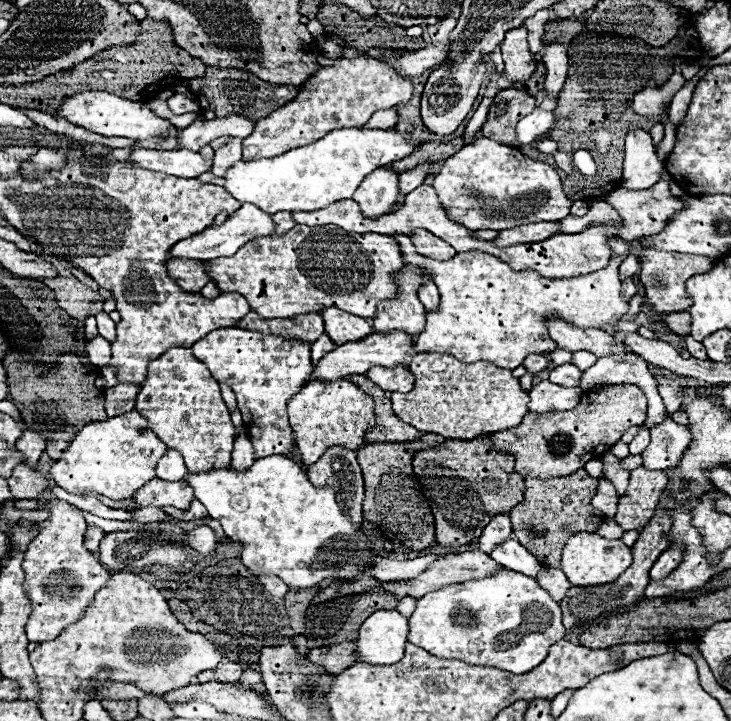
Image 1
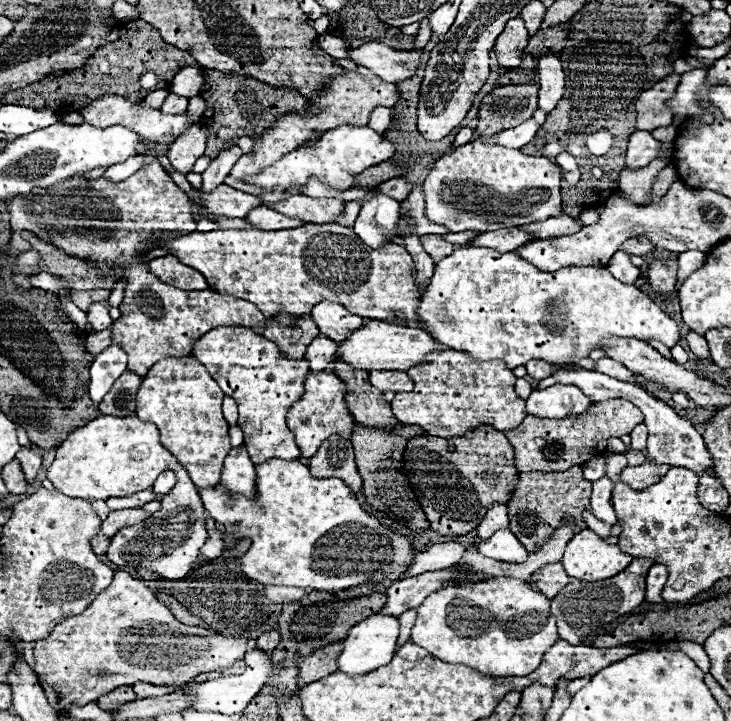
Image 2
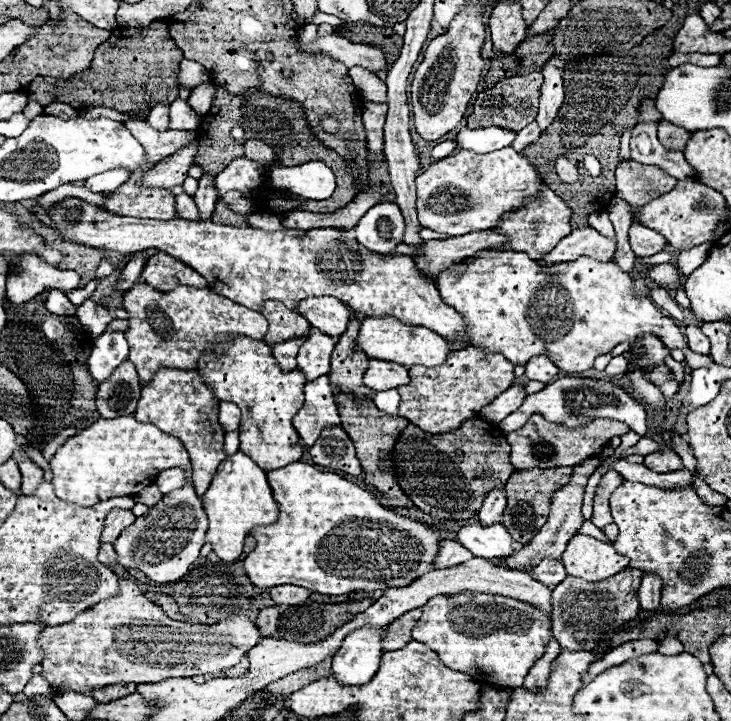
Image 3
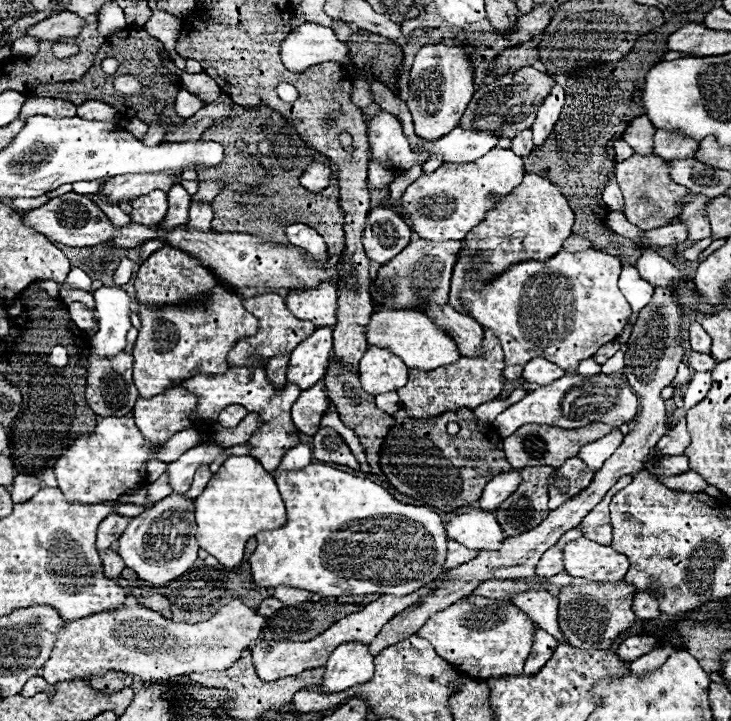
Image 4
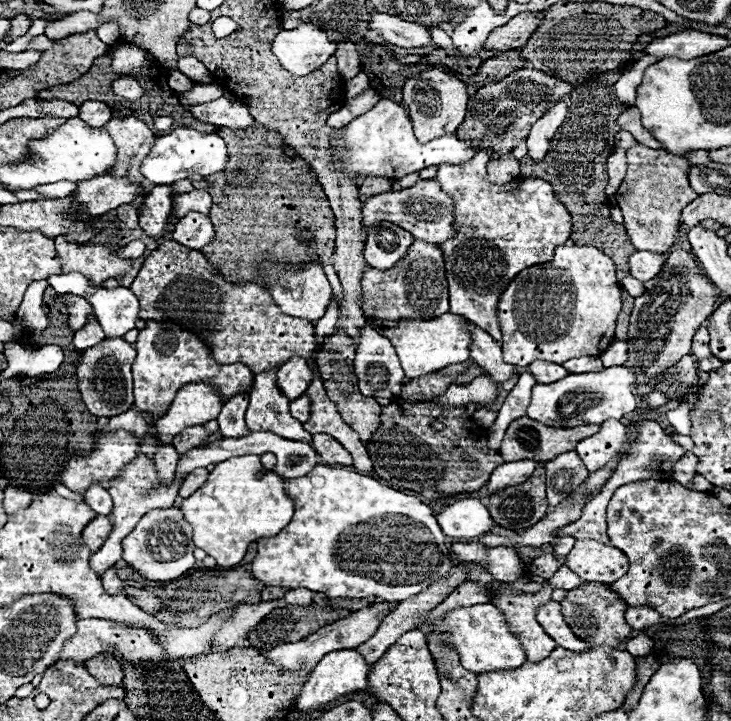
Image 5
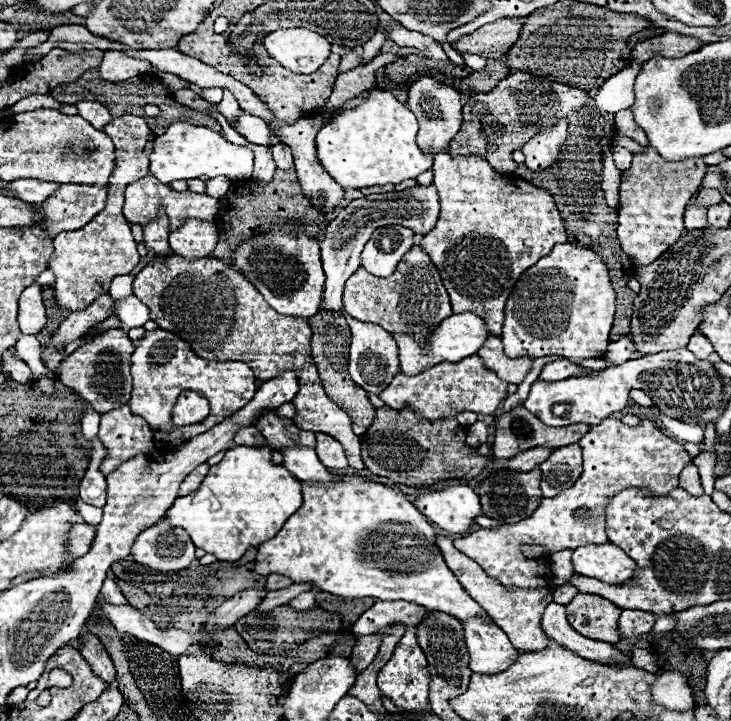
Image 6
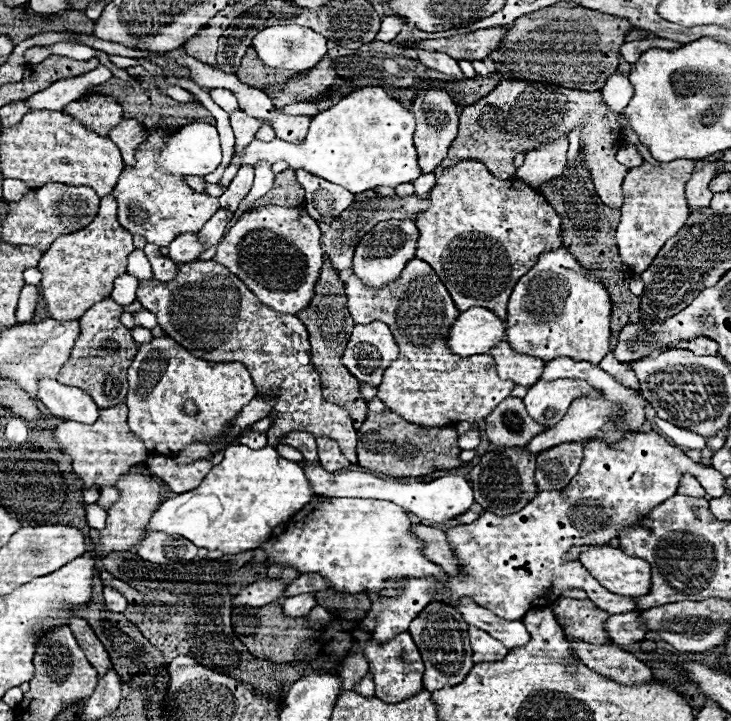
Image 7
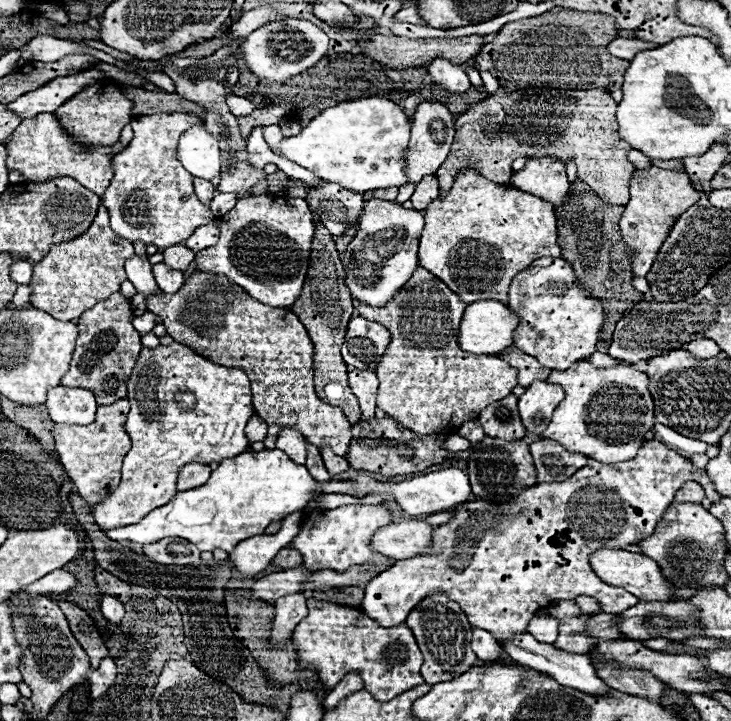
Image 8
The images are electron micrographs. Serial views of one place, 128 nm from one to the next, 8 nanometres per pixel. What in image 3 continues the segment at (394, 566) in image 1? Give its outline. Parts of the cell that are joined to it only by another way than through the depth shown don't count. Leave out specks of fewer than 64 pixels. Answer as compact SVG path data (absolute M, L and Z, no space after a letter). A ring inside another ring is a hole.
M444 540L442 542L442 550L434 562L436 568L448 568L448 566L458 566L468 562L470 558L474 558L464 546L460 546L460 542L454 540Z

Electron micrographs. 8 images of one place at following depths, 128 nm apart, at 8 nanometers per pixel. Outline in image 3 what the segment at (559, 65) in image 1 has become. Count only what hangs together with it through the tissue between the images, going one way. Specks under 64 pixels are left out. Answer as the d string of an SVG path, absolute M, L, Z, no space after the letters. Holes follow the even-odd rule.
M546 64L542 68L542 74L544 74L544 84L540 90L542 96L540 96L540 110L536 122L544 132L558 116L558 110L564 100L564 84L562 84L562 72L552 64Z

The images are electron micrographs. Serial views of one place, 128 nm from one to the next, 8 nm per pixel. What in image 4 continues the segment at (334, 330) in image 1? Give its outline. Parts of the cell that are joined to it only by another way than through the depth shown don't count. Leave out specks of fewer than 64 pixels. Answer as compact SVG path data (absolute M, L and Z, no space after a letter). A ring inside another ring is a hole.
M320 282L316 288L290 290L284 302L296 318L310 320L316 328L322 328L336 324L336 298L336 286Z

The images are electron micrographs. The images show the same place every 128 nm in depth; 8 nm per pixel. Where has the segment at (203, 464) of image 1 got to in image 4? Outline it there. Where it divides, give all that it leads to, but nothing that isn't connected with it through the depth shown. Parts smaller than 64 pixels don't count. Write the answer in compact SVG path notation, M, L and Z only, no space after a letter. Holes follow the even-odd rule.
M174 386L156 398L138 398L132 410L136 426L142 436L159 447L176 430L184 426L200 426L200 430L212 430L214 424L192 420L190 414L196 406L196 396L188 394L182 386ZM200 466L200 470L196 470L194 474L194 482L190 486L190 490L184 494L186 498L196 498L200 496L200 490L204 490L204 486L208 484L208 480L212 478L212 472L208 470L208 466Z

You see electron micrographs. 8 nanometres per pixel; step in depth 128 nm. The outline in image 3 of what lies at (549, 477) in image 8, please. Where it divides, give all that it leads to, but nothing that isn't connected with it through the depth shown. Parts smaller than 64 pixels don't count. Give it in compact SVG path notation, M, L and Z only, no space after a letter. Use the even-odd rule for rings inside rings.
M586 458L584 462L576 464L572 474L570 474L570 480L566 486L562 486L560 490L556 490L556 494L552 496L552 504L550 504L550 516L548 516L548 522L540 528L540 532L522 548L518 550L514 556L508 558L508 568L512 570L522 570L522 568L528 568L528 566L536 566L540 560L544 558L560 558L562 552L564 552L564 546L568 544L568 538L572 538L572 534L576 534L576 530L582 526L584 522L584 516L582 516L582 496L584 496L584 488L586 488L586 482L590 478L590 474L594 472L594 468L600 464L598 458Z

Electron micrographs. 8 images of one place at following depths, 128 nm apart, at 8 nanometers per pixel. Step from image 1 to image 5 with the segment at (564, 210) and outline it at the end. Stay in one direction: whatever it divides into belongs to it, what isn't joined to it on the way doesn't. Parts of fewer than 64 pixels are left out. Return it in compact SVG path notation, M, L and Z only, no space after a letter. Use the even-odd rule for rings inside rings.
M512 154L488 162L488 180L490 182L504 184L504 182L516 180L516 176L520 176L520 166L518 166L518 160L512 158ZM418 180L412 188L404 188L400 192L384 192L374 194L362 204L362 226L370 228L380 222L392 222L404 230L408 230L416 240L424 240L430 244L438 244L448 240L452 230L452 198L448 198L436 180Z

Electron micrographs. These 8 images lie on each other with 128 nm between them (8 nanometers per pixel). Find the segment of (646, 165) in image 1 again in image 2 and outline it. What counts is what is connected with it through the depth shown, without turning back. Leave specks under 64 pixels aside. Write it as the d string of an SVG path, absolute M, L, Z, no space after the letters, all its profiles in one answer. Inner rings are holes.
M638 130L628 140L628 152L626 152L626 166L628 168L644 168L652 160L660 156L660 142L652 138L650 132Z

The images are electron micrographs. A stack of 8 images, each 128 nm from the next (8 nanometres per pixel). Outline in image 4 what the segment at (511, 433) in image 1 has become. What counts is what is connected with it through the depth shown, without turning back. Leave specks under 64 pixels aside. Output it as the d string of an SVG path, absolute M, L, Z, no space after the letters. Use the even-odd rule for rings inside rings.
M524 424L512 436L504 438L506 460L510 462L512 468L524 468L524 466L560 468L564 460L576 456L576 450L580 450L584 442L602 438L604 434L608 434L608 430L612 430L612 426L604 426L604 424L590 424L584 428L576 428L576 430L560 430L556 426L544 426L544 424Z

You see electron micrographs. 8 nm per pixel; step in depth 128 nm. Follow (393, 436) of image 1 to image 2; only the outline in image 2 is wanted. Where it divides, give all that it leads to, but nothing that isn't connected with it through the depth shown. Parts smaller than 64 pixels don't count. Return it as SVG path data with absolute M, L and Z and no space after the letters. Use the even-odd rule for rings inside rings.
M336 360L334 374L348 386L346 404L356 422L372 428L396 428L400 422L394 418L390 404L384 402L382 392L370 386L368 370L356 370L352 364Z

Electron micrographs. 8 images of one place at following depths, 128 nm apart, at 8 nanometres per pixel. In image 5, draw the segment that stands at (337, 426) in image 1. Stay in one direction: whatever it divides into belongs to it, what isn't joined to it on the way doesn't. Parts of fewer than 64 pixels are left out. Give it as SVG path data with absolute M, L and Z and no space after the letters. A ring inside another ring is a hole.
M302 394L300 398L292 400L292 402L290 402L290 414L292 414L296 420L306 422L306 420L310 418L310 400L308 400L308 396Z

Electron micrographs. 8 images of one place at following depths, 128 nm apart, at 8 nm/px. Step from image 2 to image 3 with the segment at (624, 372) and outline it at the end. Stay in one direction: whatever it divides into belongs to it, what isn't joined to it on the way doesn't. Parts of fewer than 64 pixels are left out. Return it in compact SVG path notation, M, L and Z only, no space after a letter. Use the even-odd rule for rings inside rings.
M620 354L620 356L614 356L612 360L610 360L610 364L606 366L606 374L608 376L616 376L616 374L624 374L628 370L628 362L626 362L626 358Z

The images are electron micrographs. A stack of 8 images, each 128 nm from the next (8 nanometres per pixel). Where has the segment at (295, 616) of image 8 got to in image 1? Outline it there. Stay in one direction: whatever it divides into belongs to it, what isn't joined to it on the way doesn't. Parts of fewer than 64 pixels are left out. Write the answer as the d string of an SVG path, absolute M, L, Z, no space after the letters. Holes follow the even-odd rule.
M258 576L262 586L274 596L274 598L284 598L288 592L288 586L284 586L284 582L280 582L280 578L276 576Z

